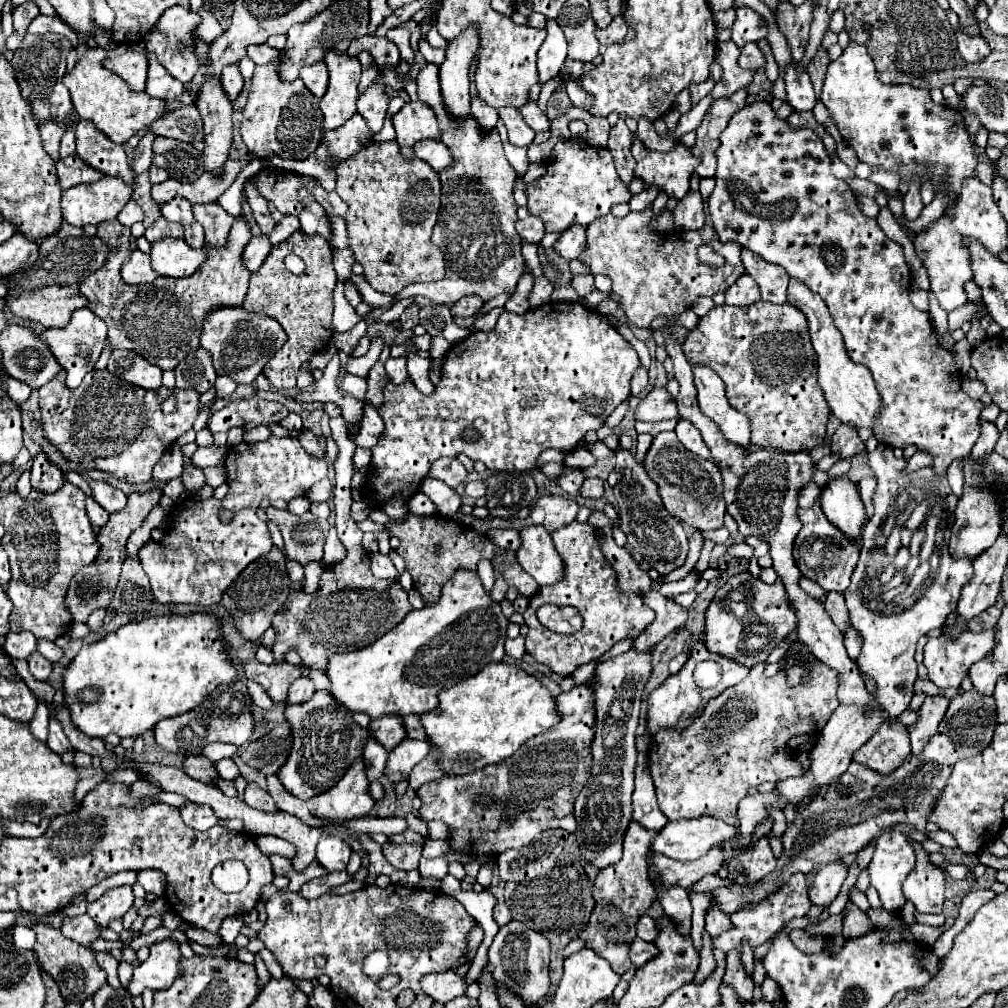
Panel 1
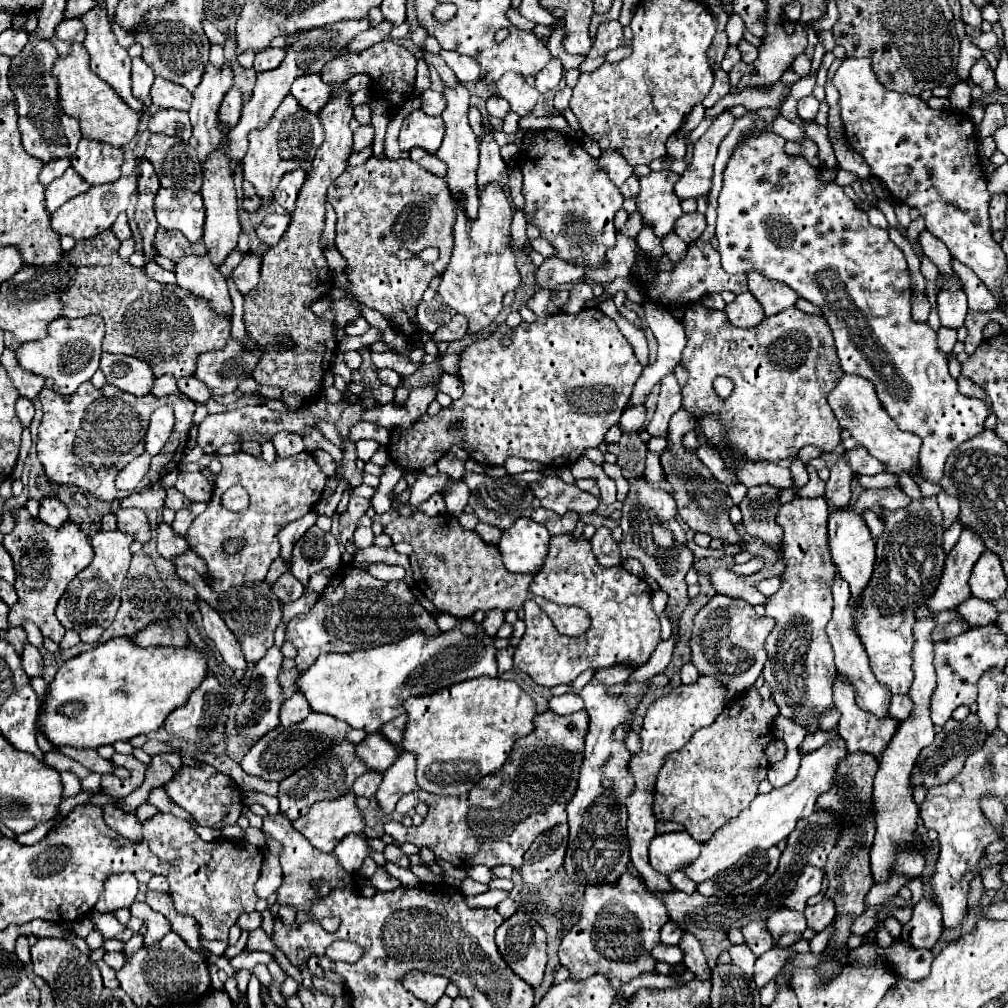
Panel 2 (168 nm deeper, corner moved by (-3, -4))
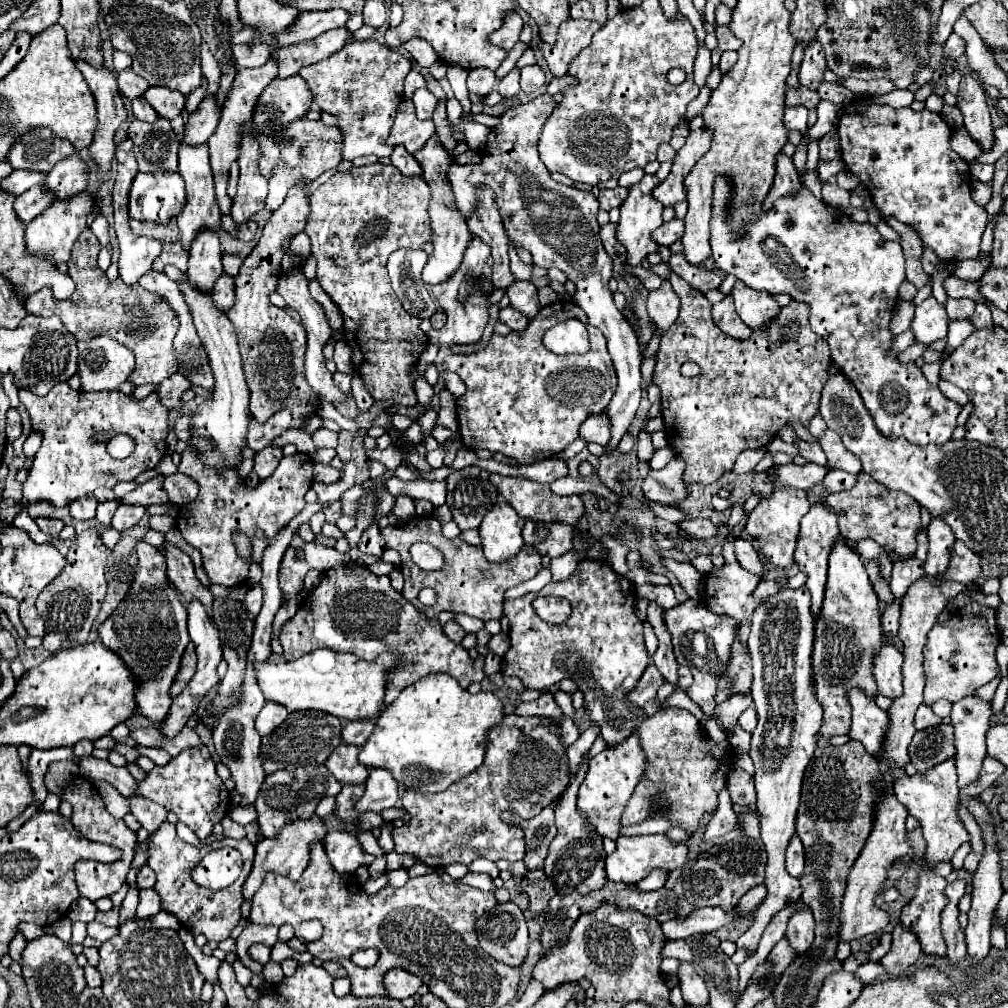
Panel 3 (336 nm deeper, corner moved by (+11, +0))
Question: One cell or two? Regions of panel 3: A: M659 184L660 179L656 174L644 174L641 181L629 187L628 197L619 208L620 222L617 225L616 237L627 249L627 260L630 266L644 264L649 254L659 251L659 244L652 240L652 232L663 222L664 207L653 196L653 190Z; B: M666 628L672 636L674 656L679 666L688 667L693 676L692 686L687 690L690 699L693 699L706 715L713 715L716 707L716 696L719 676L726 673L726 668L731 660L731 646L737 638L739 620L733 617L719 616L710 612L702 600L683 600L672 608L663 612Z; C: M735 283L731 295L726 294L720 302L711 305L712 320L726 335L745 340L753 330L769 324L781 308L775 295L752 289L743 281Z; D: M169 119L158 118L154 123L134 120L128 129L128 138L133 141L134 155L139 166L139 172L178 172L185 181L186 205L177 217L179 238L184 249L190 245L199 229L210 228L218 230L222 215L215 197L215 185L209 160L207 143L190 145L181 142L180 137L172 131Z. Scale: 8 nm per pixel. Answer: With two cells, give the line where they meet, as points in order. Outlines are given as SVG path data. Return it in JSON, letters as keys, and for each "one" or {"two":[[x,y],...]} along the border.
{"A":"one","B":"one","C":{"two":[[731,295],[738,316],[752,330]]},"D":{"two":[[181,142],[177,148],[177,171]]}}

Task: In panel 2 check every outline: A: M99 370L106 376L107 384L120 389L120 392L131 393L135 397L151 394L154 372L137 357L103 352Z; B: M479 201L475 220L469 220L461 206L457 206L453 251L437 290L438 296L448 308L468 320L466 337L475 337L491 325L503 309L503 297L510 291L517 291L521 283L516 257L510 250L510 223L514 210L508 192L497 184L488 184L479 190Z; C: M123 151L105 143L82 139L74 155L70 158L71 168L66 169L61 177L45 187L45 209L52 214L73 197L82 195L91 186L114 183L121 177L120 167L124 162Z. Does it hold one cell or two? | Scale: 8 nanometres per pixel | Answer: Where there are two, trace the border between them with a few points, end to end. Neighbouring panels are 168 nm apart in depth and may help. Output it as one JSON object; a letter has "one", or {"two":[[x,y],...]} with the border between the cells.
{"A":"one","B":"one","C":{"two":[[70,168],[87,184],[91,185]]}}

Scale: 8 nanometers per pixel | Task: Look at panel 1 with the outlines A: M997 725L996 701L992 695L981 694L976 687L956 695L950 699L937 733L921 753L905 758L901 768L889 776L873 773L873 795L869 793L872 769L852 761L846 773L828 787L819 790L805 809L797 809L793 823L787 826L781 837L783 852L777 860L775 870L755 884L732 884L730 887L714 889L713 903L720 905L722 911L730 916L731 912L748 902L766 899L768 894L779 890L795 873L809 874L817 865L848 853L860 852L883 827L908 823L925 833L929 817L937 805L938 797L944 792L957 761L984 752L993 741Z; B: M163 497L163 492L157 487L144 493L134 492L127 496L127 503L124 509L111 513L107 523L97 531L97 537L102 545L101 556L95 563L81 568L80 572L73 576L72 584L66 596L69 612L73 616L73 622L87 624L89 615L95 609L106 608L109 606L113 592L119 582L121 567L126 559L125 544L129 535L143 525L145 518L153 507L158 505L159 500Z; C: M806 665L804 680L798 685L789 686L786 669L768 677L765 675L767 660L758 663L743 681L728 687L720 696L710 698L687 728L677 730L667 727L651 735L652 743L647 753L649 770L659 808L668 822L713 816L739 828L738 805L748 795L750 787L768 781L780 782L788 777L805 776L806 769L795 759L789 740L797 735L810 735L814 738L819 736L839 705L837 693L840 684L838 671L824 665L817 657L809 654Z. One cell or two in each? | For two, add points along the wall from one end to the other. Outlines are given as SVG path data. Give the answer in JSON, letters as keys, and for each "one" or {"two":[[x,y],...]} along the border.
{"A":"one","B":"one","C":"one"}

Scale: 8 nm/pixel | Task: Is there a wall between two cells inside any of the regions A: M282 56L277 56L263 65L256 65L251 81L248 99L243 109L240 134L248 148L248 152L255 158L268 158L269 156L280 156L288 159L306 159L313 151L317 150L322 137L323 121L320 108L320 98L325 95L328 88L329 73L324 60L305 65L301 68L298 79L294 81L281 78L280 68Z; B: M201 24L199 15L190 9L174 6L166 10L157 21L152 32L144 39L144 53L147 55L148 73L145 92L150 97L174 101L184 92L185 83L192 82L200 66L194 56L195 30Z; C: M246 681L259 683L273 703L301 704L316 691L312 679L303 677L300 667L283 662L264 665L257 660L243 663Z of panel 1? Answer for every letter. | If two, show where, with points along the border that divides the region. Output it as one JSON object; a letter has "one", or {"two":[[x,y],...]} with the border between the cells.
{"A":{"two":[[298,78],[308,88],[319,98]]},"B":{"two":[[145,50],[151,51],[160,64],[182,84]]},"C":{"two":[[302,676],[299,676],[289,686],[286,702]]}}

